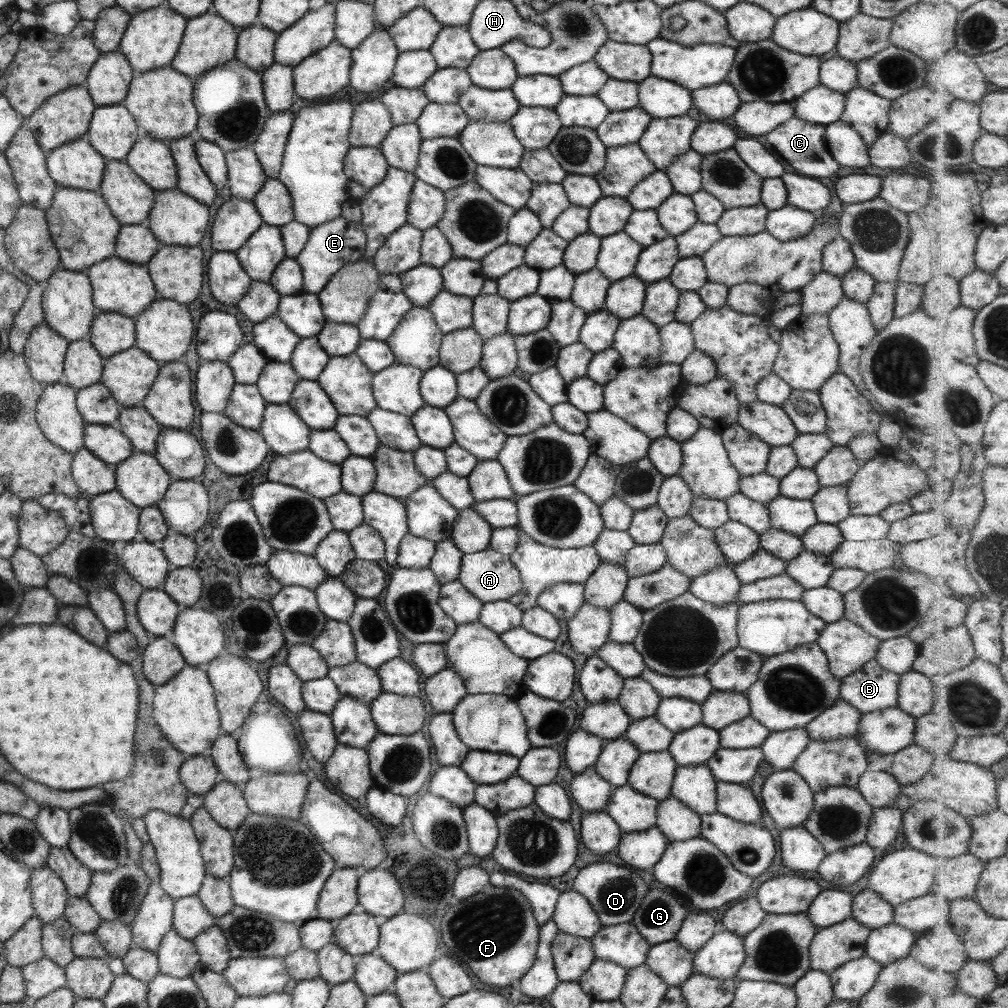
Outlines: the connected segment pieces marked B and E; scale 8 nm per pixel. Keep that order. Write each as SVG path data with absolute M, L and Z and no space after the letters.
M873 658L840 679L839 699L861 715L896 706L900 675L883 670Z
M341 216L325 222L323 225L311 228L307 242L294 258L301 267L302 291L305 293L318 293L323 290L328 279L341 266L363 258L364 248L365 233L360 224L348 222Z

